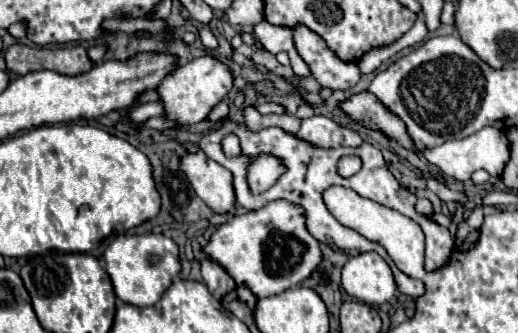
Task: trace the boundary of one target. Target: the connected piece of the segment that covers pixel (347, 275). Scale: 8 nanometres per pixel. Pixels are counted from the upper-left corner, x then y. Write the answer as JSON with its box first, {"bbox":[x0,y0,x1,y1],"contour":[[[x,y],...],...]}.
{"bbox":[342,252,396,304],"contour":[[[376,252],[348,258],[342,268],[342,288],[366,304],[384,304],[396,294],[392,270]]]}

